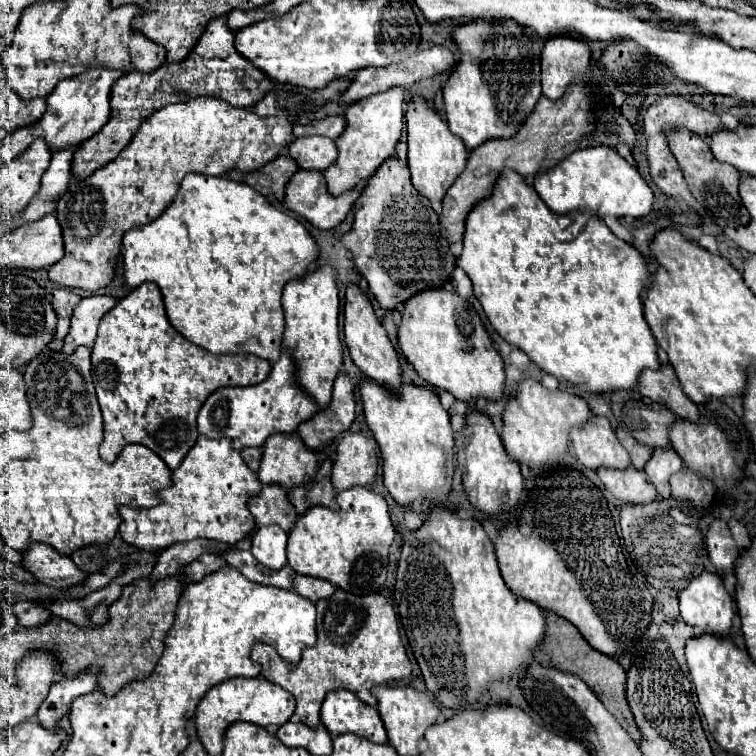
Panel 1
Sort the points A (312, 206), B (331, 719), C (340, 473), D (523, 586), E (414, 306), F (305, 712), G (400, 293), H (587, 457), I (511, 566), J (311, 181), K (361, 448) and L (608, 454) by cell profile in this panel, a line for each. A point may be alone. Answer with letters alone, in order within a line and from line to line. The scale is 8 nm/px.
A J
B
C K
D I
E
F
G
H L

